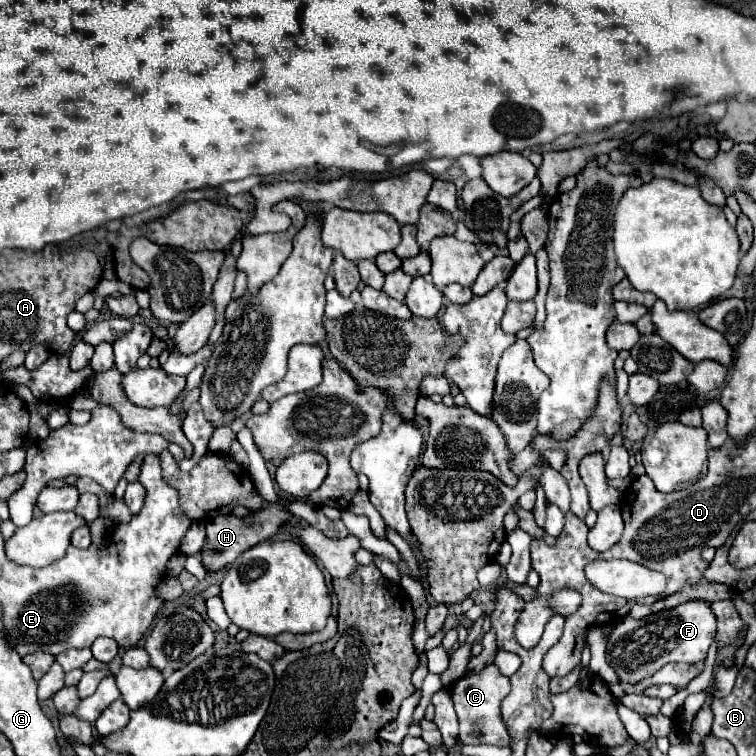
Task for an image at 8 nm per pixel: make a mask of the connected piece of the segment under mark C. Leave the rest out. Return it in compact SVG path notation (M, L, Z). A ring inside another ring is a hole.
M488 664L478 674L468 674L454 682L452 686L452 702L460 720L460 736L458 740L462 744L492 744L492 746L508 746L512 742L512 736L508 734L508 728L500 716L500 702L510 692L510 682L494 664ZM474 724L482 726L482 736L472 736Z

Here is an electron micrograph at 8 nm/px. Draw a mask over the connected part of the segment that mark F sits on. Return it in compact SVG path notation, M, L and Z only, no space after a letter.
M690 600L676 608L662 610L640 620L624 616L622 620L618 620L608 638L606 660L620 676L622 686L636 684L642 678L652 676L668 662L696 664L698 660L704 660L710 644L716 638L716 624L716 616L710 604L704 600Z

